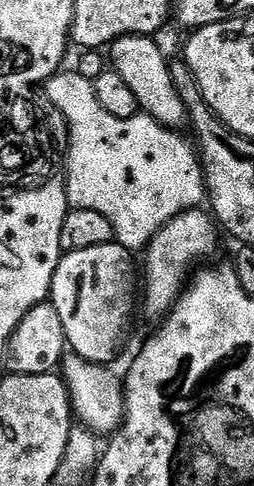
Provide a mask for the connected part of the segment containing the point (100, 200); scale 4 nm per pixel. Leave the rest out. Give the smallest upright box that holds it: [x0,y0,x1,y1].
[45,70,205,250]

